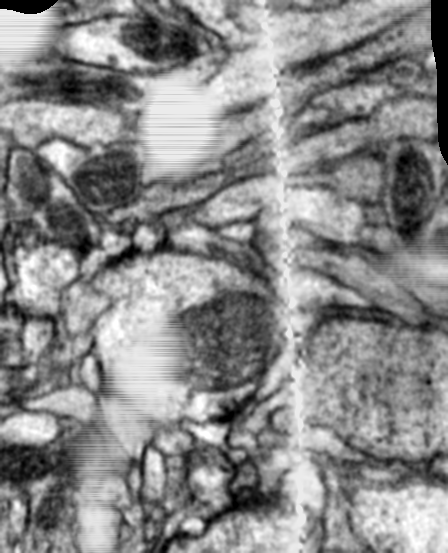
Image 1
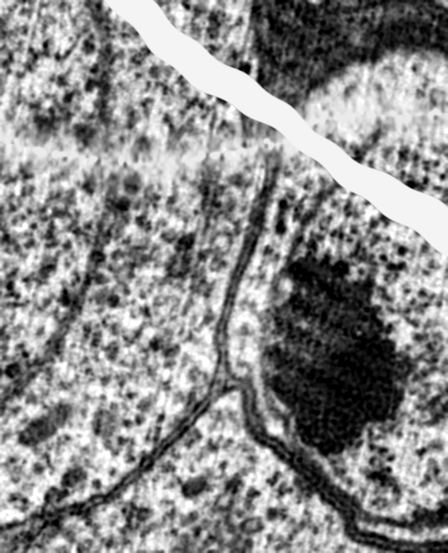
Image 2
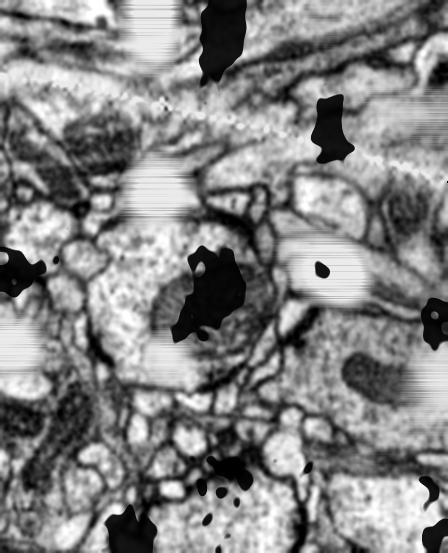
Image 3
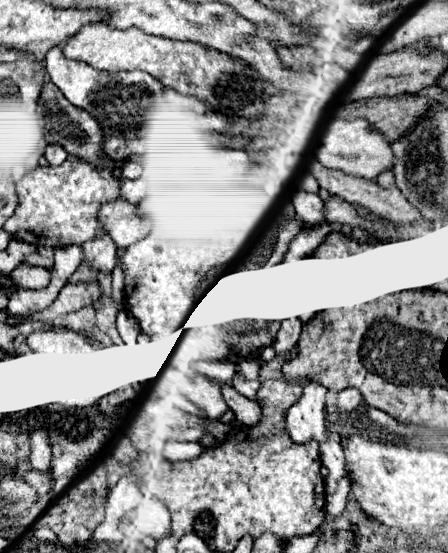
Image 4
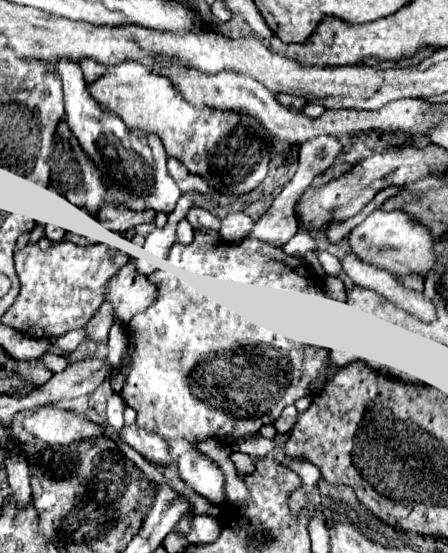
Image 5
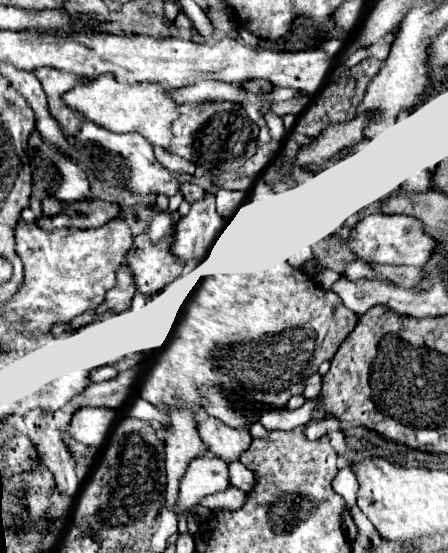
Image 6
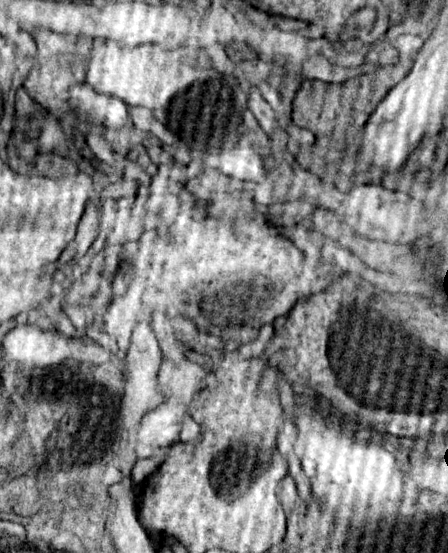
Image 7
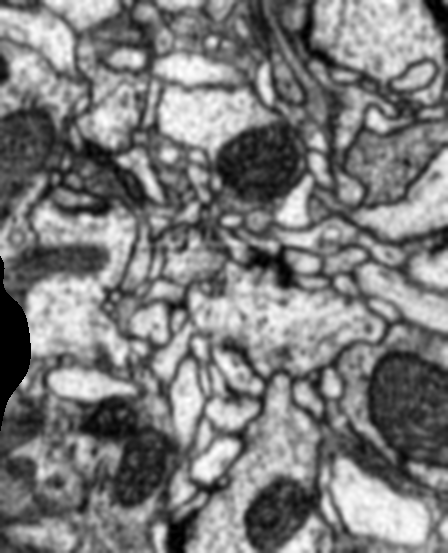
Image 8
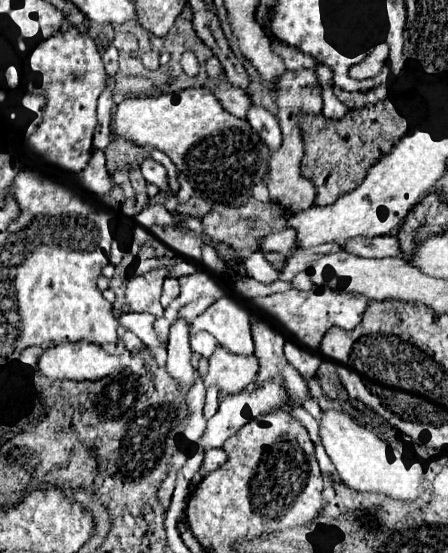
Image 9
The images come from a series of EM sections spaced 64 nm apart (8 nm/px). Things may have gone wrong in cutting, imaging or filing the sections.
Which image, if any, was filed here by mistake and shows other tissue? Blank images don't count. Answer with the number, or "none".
2

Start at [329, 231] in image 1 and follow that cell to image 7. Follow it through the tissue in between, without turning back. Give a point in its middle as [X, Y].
[374, 212]

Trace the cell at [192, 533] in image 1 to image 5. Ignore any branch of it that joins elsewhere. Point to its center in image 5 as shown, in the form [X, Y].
[174, 544]

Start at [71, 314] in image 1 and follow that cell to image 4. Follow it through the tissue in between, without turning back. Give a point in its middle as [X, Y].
[121, 222]

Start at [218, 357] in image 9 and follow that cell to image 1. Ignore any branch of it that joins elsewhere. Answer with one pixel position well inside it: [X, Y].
[210, 484]

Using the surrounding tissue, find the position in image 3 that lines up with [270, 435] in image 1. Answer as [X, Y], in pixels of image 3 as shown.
[254, 407]

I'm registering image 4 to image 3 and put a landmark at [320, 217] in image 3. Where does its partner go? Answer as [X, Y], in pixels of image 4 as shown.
[328, 154]

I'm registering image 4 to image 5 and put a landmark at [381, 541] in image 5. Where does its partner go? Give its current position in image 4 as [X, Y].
[394, 434]

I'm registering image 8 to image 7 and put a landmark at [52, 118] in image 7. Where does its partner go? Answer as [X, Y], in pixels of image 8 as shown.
[105, 159]

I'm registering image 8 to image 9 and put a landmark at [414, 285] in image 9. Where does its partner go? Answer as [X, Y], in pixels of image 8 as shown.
[442, 305]

